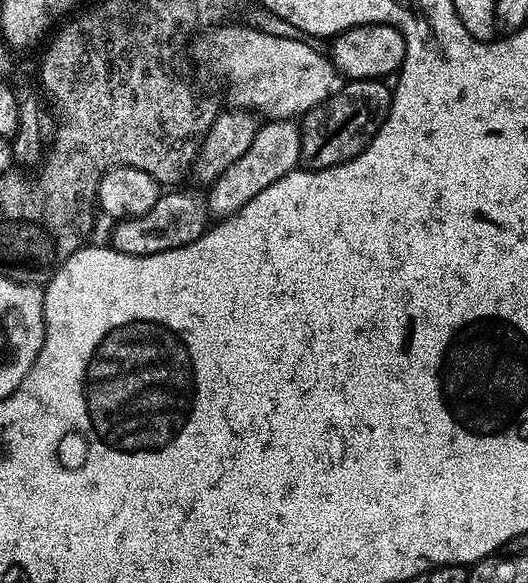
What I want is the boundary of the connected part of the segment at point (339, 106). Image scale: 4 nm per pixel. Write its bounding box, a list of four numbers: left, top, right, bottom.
[300,78,393,169]

